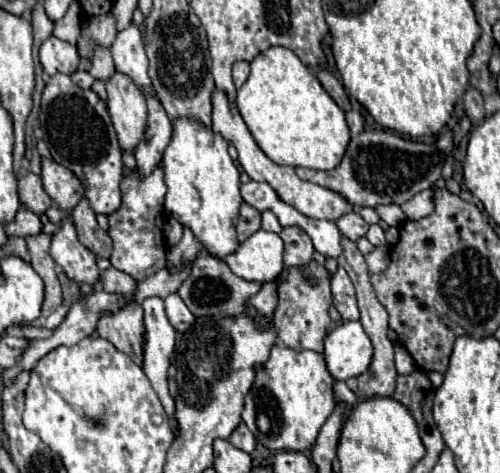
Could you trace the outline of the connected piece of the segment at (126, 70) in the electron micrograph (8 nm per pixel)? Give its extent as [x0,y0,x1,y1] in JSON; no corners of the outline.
[110,23,156,97]

